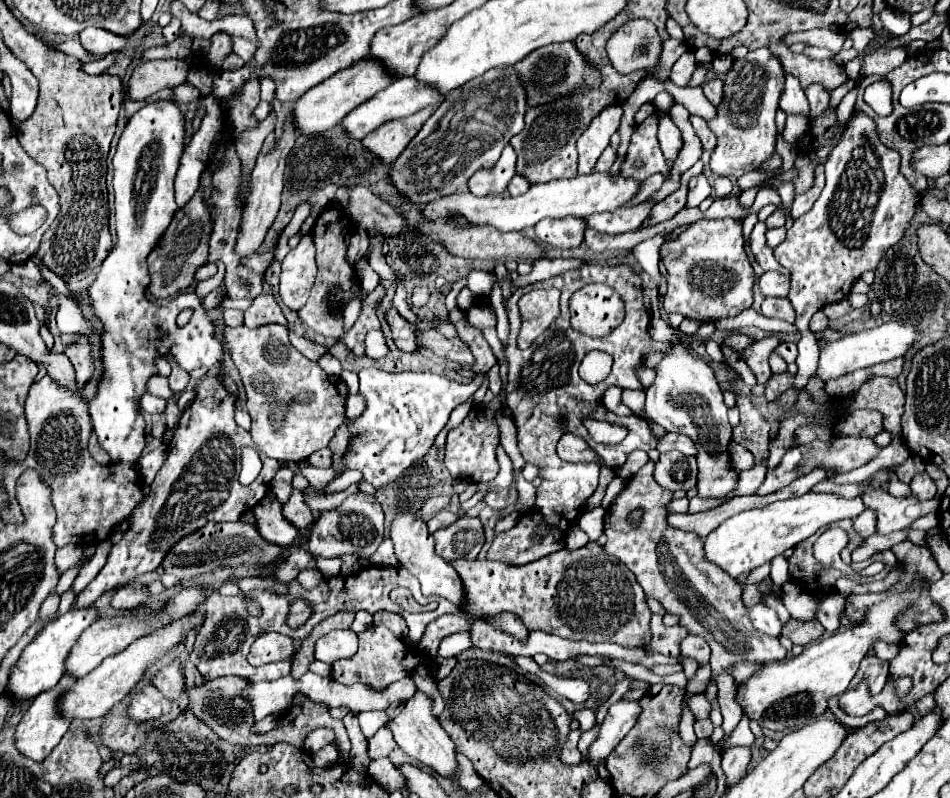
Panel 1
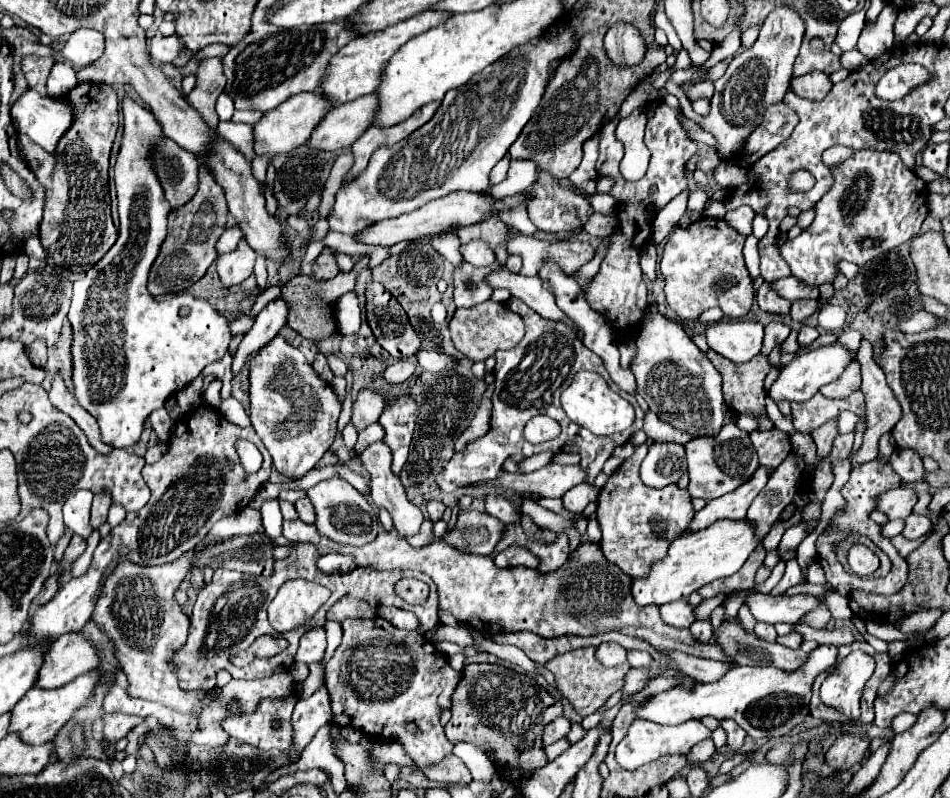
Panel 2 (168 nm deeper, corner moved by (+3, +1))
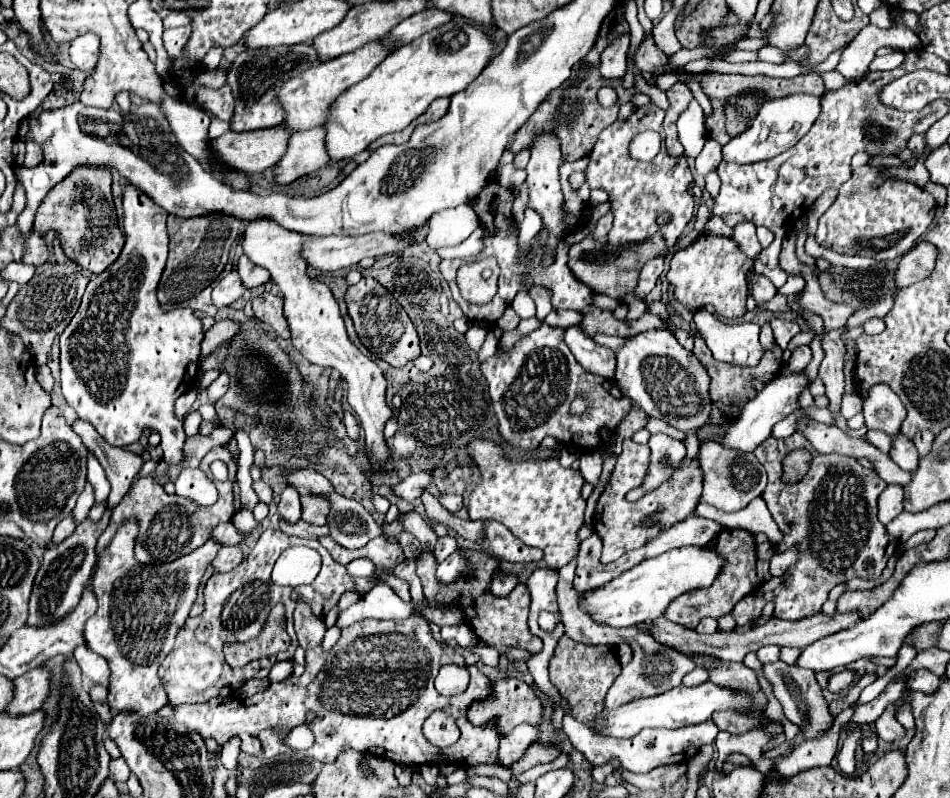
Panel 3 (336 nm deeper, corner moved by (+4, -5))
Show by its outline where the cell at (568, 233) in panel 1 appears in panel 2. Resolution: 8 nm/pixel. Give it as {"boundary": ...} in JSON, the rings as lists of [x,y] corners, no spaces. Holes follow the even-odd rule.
{"boundary":[[[539,171],[539,181],[529,189],[529,219],[540,231],[565,231],[583,227],[591,217],[591,205],[577,193],[563,189],[557,179]]]}

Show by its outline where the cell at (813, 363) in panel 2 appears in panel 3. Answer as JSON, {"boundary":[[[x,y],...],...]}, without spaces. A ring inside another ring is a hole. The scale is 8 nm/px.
{"boundary":[[[796,373],[796,375],[778,375],[774,377],[770,383],[764,385],[762,391],[756,393],[754,399],[750,399],[740,417],[736,421],[730,423],[730,427],[726,429],[724,437],[720,443],[724,443],[724,447],[740,451],[740,453],[752,453],[764,439],[768,439],[772,435],[772,427],[786,419],[790,413],[794,413],[798,409],[798,395],[804,387],[808,387],[808,379],[804,373]]]}

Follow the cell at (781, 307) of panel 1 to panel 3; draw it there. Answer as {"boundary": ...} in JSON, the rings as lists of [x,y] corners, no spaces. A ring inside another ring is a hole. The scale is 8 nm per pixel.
{"boundary":[[[752,273],[750,293],[752,293],[752,297],[754,297],[758,303],[764,303],[764,301],[770,301],[770,299],[776,295],[776,287],[772,285],[772,281],[770,281],[768,277],[758,275],[758,273]]]}

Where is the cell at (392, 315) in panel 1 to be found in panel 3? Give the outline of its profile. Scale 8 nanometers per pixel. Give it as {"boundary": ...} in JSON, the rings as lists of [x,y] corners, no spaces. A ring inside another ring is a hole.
{"boundary":[[[362,277],[360,283],[348,287],[346,305],[348,305],[348,315],[354,321],[354,329],[362,345],[374,357],[386,361],[392,367],[404,367],[408,361],[420,355],[420,339],[416,335],[416,329],[410,317],[402,309],[402,305],[396,303],[394,295],[384,285],[380,285],[376,279]]]}

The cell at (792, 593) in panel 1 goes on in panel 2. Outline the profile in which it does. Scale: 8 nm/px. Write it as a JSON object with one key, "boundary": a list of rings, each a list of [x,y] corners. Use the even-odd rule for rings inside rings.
{"boundary":[[[821,605],[819,611],[805,613],[805,617],[801,617],[801,623],[807,623],[807,625],[811,625],[811,627],[815,627],[815,629],[825,629],[827,623],[829,623],[829,619],[831,619],[831,615],[829,615],[827,607]]]}

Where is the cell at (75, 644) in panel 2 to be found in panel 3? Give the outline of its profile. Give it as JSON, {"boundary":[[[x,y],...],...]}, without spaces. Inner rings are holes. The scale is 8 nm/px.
{"boundary":[[[42,667],[24,673],[20,679],[14,679],[14,697],[4,713],[28,715],[32,711],[38,711],[48,697],[48,679],[50,675]]]}

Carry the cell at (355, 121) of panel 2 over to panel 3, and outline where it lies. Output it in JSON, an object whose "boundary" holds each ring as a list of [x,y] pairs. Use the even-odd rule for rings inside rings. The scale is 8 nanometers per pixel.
{"boundary":[[[314,127],[292,135],[288,139],[288,149],[284,157],[272,167],[274,181],[278,185],[290,185],[292,181],[324,167],[328,163],[324,135],[326,135],[324,127]]]}

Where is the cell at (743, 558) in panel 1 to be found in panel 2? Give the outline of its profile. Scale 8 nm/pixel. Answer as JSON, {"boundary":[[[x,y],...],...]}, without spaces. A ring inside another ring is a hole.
{"boundary":[[[715,521],[713,525],[709,525],[709,529],[687,533],[675,539],[669,547],[667,557],[651,567],[647,579],[633,579],[633,597],[637,605],[663,605],[675,599],[685,599],[703,585],[737,573],[759,545],[761,537],[757,537],[757,527],[753,525],[753,521]]]}

